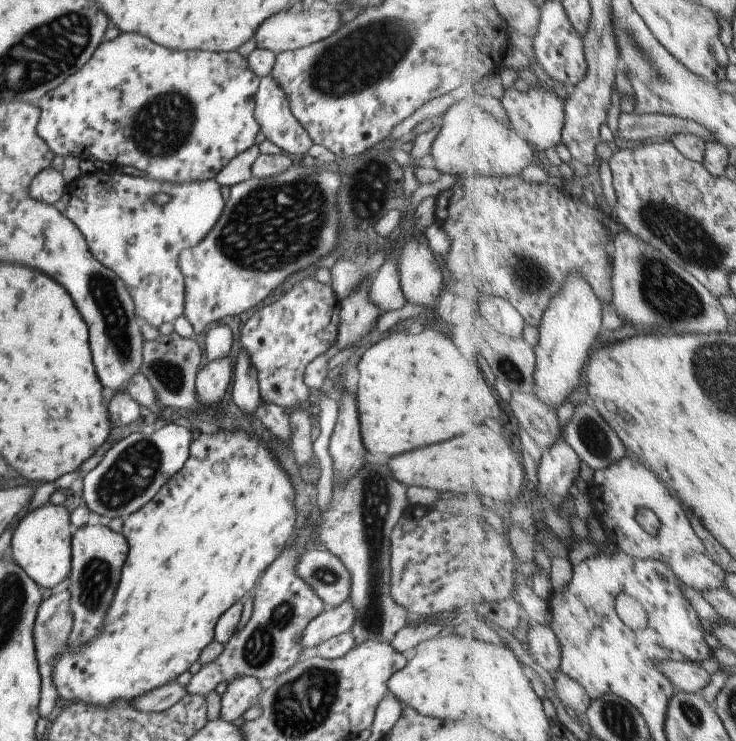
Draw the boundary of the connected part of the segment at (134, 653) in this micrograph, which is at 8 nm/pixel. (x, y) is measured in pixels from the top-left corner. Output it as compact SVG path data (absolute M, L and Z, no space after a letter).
M221 428L218 433L209 434L197 432L190 447L190 458L184 464L184 468L167 480L148 504L123 519L124 526L122 526L121 533L128 541L129 551L124 563L124 574L120 574L116 594L112 598L108 614L106 614L106 624L104 624L102 632L98 636L94 636L94 640L90 640L90 644L86 644L86 648L80 648L78 652L74 652L74 650L70 650L70 645L66 645L66 648L62 650L62 656L56 660L54 672L52 672L52 680L56 684L54 688L56 688L58 696L64 702L68 700L68 704L84 702L96 710L106 710L120 700L132 705L132 702L140 696L145 696L156 688L166 686L170 681L176 681L180 674L184 674L194 662L198 661L202 650L212 642L214 626L222 614L233 604L243 601L252 592L256 578L270 568L270 565L279 556L278 554L285 548L286 543L290 542L292 534L294 534L297 513L294 498L295 488L289 475L281 466L274 451L263 442L259 434L250 434L244 428L234 428L232 431Z

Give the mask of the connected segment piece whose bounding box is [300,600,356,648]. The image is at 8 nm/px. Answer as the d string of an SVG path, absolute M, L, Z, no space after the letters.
M346 600L340 606L332 607L329 611L322 611L313 621L304 628L304 634L300 638L302 648L316 648L344 632L351 630L356 618L356 608L351 600Z

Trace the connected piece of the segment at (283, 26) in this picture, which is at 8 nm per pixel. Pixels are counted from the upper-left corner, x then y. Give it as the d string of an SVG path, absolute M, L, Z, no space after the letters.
M309 9L299 12L282 11L277 15L270 16L264 20L258 30L254 32L254 44L256 48L270 50L276 54L284 51L292 51L319 40L324 40L330 34L334 34L342 26L342 16L338 10Z

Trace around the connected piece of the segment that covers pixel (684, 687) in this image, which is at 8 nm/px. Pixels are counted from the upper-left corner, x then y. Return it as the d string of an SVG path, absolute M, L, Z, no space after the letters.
M660 660L658 666L674 681L678 691L700 693L712 682L712 674L702 664L696 664L696 661Z

